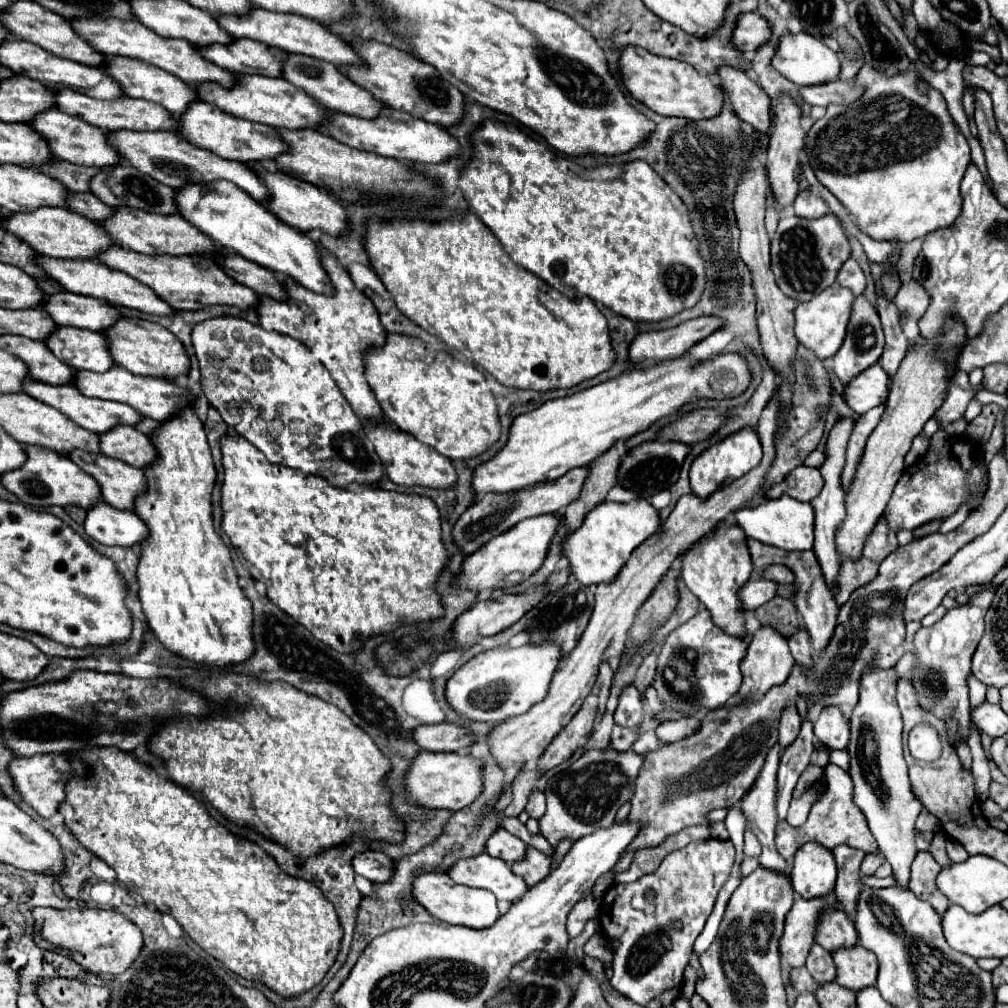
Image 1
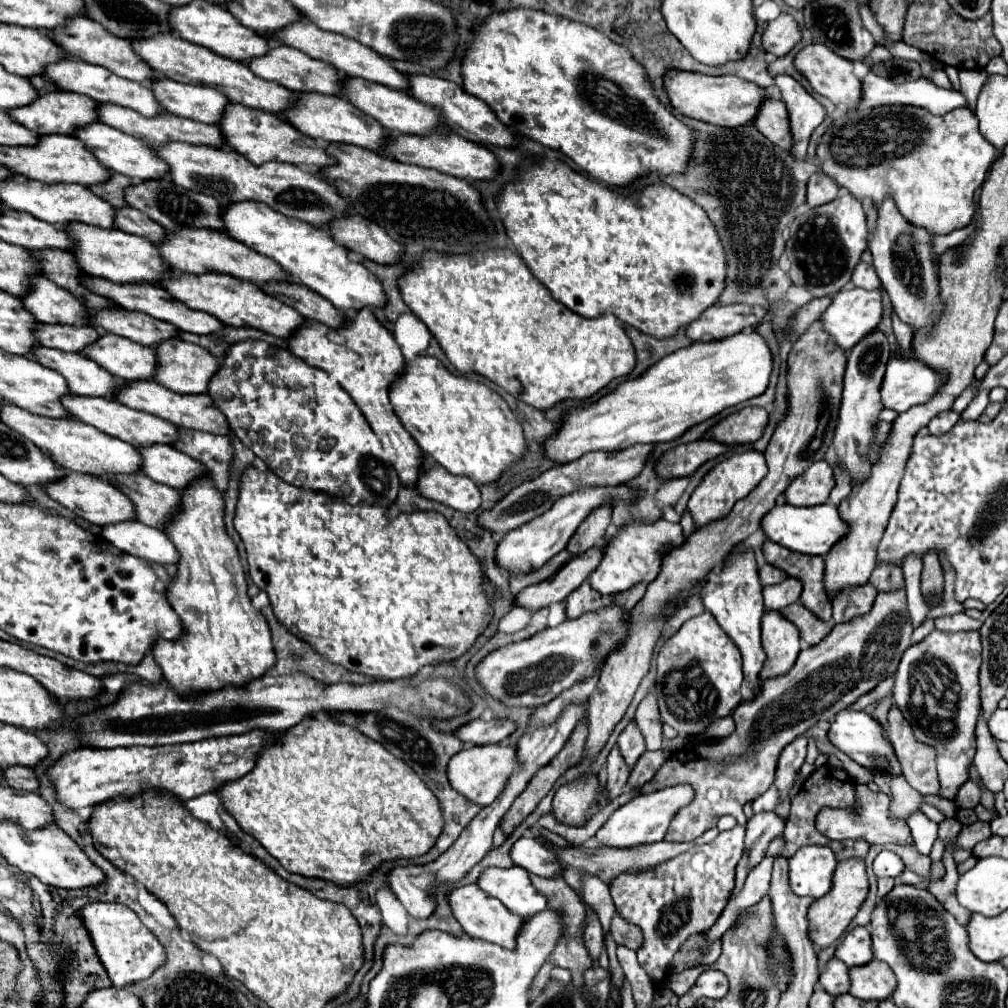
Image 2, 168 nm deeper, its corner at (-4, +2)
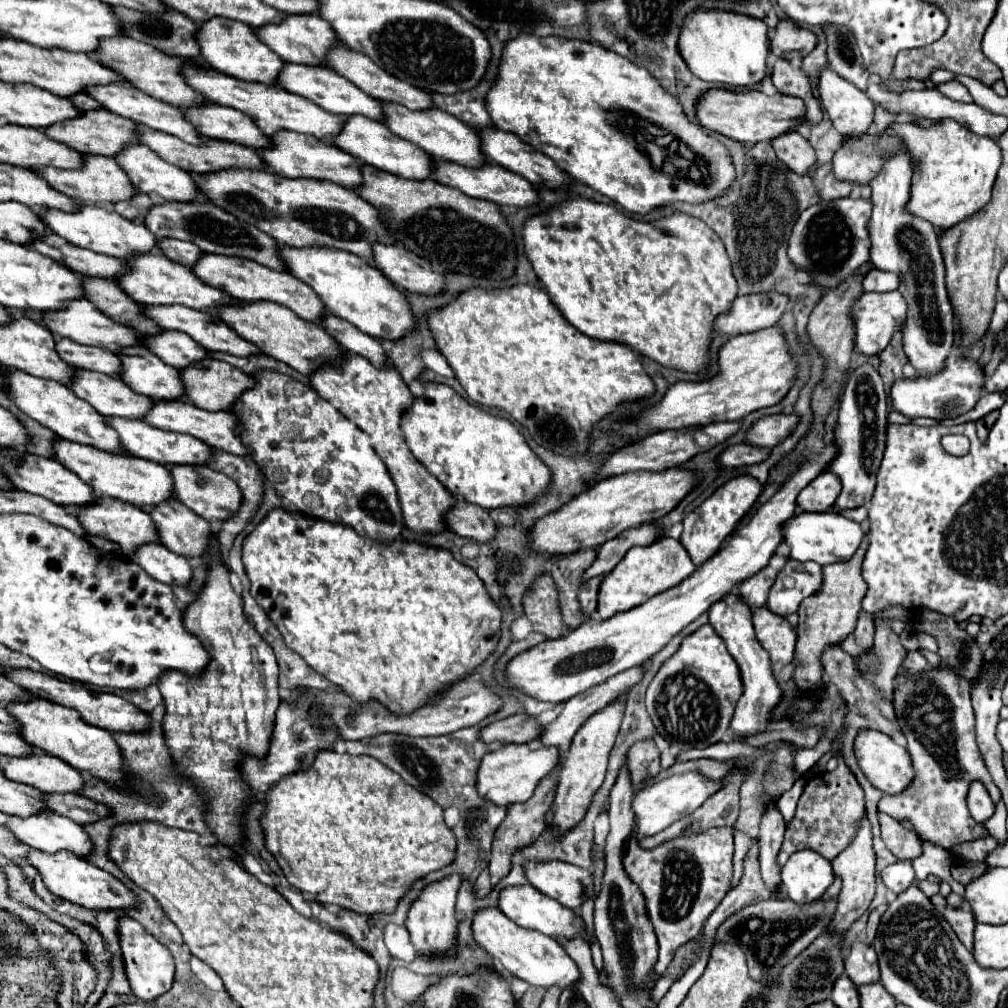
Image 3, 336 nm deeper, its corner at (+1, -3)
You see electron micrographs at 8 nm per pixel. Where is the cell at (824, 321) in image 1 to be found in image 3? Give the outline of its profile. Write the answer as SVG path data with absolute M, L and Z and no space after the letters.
M882 292L882 294L862 294L852 304L852 322L854 322L854 352L864 356L874 356L882 352L894 330L900 330L906 314L906 302L900 292Z

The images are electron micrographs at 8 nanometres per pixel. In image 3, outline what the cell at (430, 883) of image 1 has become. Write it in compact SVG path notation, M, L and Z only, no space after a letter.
M496 906L482 908L482 910L478 910L474 914L472 936L510 974L530 982L532 986L542 986L542 988L560 986L560 988L564 988L564 986L572 984L580 976L578 966L574 966L574 960L564 952L564 948L554 938L550 938L546 934L540 934L536 930L520 928L510 918L506 918Z

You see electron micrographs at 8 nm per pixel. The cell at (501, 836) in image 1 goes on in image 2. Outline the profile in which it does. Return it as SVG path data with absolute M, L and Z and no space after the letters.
M521 837L511 849L511 859L517 867L523 867L525 871L539 877L563 875L561 863L557 861L555 853L551 853L551 849L547 849L533 837Z

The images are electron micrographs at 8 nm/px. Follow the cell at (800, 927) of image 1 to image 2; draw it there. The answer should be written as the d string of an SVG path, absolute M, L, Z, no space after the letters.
M857 857L839 861L831 891L809 907L809 937L815 943L815 947L821 947L821 949L829 947L833 941L837 941L845 933L845 929L857 915L859 907L867 899L867 893L869 893L869 881L865 873L865 861Z

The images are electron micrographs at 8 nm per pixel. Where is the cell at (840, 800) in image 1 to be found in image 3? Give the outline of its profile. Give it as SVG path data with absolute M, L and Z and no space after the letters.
M878 812L880 820L880 834L886 844L886 848L898 858L898 860L912 860L920 856L920 840L914 832L902 828L894 818L890 818L884 812Z

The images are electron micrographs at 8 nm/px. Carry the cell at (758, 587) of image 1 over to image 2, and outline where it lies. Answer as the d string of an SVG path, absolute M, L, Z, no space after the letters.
M787 577L785 581L781 581L777 585L763 587L765 607L779 611L779 609L795 603L801 597L801 591L803 591L803 583L797 577Z

